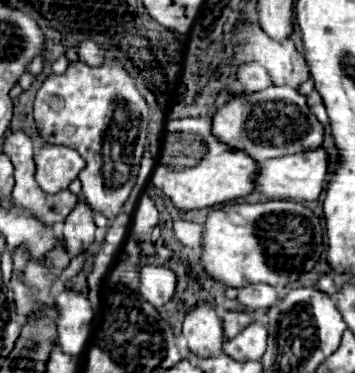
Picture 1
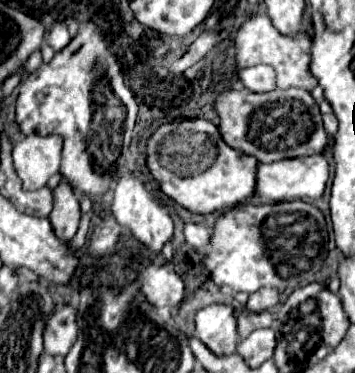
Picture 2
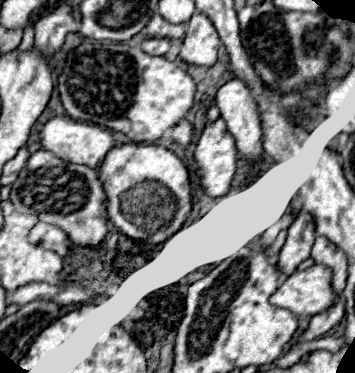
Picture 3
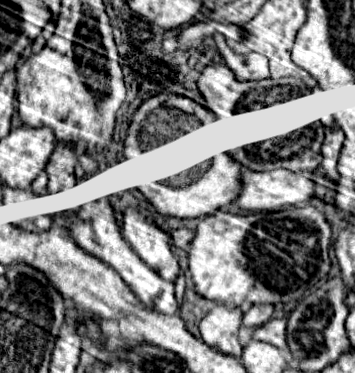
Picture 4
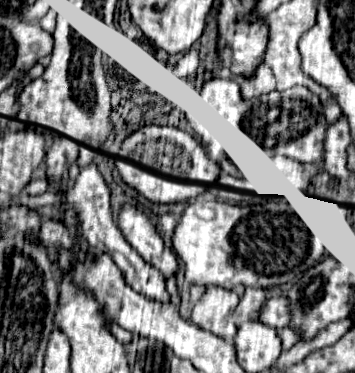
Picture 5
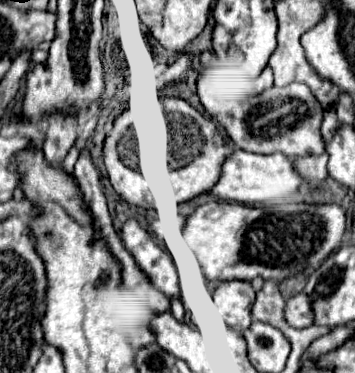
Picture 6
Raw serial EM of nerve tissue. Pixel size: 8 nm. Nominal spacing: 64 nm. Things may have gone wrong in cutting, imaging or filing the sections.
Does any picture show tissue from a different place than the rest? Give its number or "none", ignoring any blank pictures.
none

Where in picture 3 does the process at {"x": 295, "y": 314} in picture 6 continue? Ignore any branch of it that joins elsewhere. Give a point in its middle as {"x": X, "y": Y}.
{"x": 157, "y": 25}

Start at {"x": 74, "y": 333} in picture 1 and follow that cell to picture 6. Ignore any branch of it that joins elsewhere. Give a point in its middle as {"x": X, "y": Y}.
{"x": 49, "y": 372}

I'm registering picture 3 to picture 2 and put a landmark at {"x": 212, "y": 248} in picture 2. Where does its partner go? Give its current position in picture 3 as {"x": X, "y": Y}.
{"x": 169, "y": 109}

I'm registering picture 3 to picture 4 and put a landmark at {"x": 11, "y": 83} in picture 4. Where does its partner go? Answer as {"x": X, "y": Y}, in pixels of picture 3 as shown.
{"x": 286, "y": 354}

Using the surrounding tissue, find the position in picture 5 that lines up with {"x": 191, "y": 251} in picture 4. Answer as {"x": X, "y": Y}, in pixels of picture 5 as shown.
{"x": 184, "y": 238}

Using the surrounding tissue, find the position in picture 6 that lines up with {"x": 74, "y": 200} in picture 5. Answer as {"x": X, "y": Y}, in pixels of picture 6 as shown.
{"x": 73, "y": 205}

